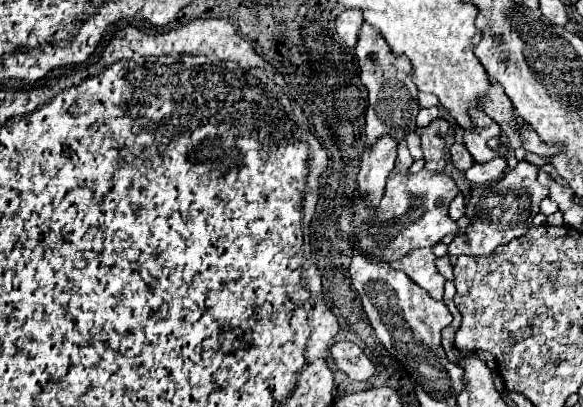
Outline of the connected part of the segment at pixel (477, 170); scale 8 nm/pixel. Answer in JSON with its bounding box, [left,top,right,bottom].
[465,157,507,185]

